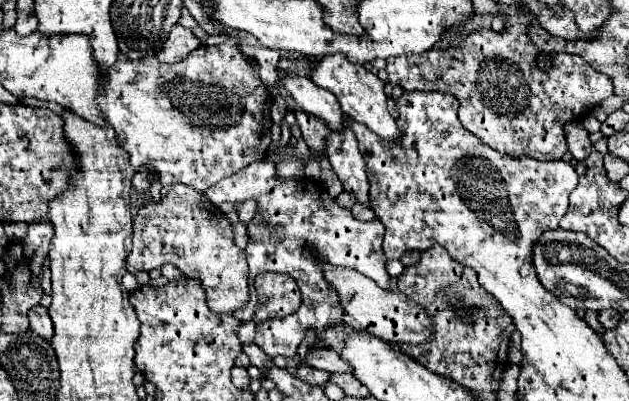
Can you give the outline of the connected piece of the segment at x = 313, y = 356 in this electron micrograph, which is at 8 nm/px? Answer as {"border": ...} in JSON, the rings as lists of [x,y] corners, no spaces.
{"border":[[[312,347],[308,351],[308,355],[304,357],[304,363],[314,367],[314,369],[324,369],[324,371],[330,371],[330,373],[334,373],[334,371],[350,371],[350,365],[346,365],[338,357],[338,353],[330,351],[330,349],[316,349],[316,347]]]}

